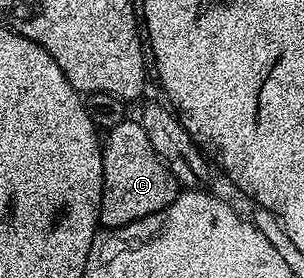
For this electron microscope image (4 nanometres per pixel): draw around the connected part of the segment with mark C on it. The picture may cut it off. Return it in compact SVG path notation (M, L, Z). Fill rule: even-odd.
M126 120L108 130L103 138L101 159L105 181L99 219L102 227L126 226L143 216L166 210L177 199L179 183L163 160L159 160L155 148L151 148L151 140L147 140L147 132L143 132L140 121Z

